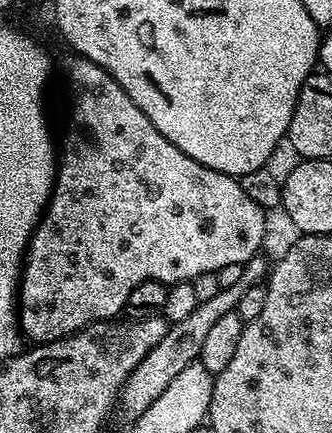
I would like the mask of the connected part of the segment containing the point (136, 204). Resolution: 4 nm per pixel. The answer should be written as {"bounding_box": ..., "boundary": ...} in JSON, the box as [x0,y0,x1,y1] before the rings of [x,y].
{"bounding_box":[18,59,267,345],"boundary":[[[75,59],[75,64],[70,68],[70,96],[78,100],[74,109],[70,112],[70,125],[67,126],[67,136],[60,140],[60,151],[56,156],[56,171],[54,173],[54,190],[50,193],[50,202],[46,205],[42,219],[34,227],[34,233],[30,236],[30,243],[26,245],[26,255],[22,261],[22,275],[18,285],[18,327],[27,341],[35,345],[47,344],[53,340],[63,340],[65,336],[71,336],[81,328],[87,328],[90,324],[99,324],[101,320],[112,320],[125,309],[128,302],[128,294],[140,286],[145,280],[155,280],[164,285],[184,284],[192,282],[200,274],[205,272],[217,272],[224,266],[233,264],[245,264],[246,261],[259,255],[262,239],[266,236],[267,213],[244,190],[240,190],[237,179],[223,172],[212,170],[184,154],[128,98],[126,91],[114,81],[103,68],[96,66],[96,62]]]}

